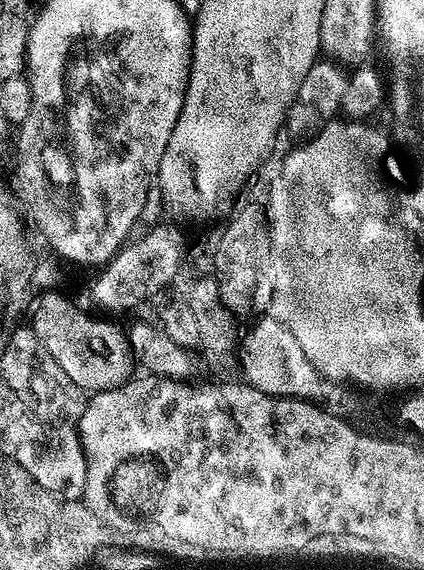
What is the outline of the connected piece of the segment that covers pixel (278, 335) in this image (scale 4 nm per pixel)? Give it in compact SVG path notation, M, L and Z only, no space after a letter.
M258 319L256 321L258 324L246 336L244 333L241 344L241 359L243 358L247 372L248 384L260 392L266 392L269 396L312 397L315 373L307 362L303 350L299 350L299 344L278 320L264 319Z

